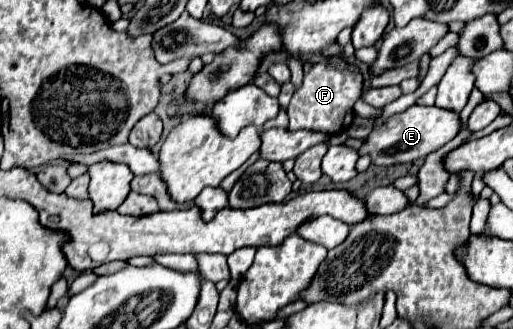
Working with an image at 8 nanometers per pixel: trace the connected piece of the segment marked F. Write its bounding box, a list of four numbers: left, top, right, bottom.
[288,62,362,134]

